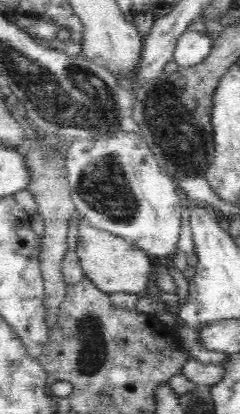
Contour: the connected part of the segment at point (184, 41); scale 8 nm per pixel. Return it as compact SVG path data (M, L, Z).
M187 30L177 40L172 59L180 68L201 63L212 48L211 38L206 33Z

